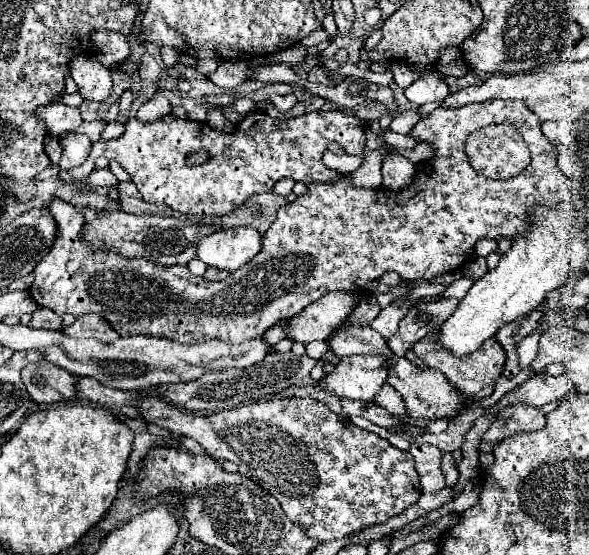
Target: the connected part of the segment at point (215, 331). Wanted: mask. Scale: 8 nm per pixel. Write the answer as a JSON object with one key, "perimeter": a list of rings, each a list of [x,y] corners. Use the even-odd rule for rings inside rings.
{"perimeter":[[[490,99],[484,103],[470,103],[456,109],[440,107],[434,109],[426,119],[420,119],[416,123],[416,127],[412,129],[412,137],[416,137],[418,141],[428,141],[436,147],[436,155],[428,161],[428,165],[432,167],[432,175],[416,173],[414,183],[398,193],[382,189],[356,189],[348,183],[344,175],[340,175],[340,179],[334,183],[310,183],[306,195],[296,197],[294,203],[288,203],[278,211],[276,221],[264,233],[262,251],[250,263],[230,273],[230,277],[224,281],[206,281],[204,277],[192,275],[188,267],[158,267],[148,259],[126,259],[118,253],[92,251],[86,243],[78,239],[78,233],[84,225],[82,211],[56,197],[48,205],[58,223],[56,241],[48,255],[36,265],[34,283],[28,291],[40,307],[48,307],[58,315],[70,313],[78,317],[84,313],[98,313],[122,337],[168,337],[180,343],[202,343],[218,337],[232,343],[242,343],[246,339],[262,335],[280,319],[298,315],[306,305],[318,301],[328,291],[350,291],[356,295],[366,295],[368,283],[372,279],[380,279],[386,271],[396,271],[402,279],[432,279],[442,273],[454,271],[474,255],[474,243],[478,239],[514,239],[518,233],[526,231],[526,217],[534,203],[556,205],[562,201],[564,175],[556,165],[556,149],[542,133],[540,119],[522,101]],[[492,123],[514,125],[522,133],[522,139],[532,153],[530,165],[516,177],[504,181],[494,181],[478,175],[470,167],[464,149],[470,133]]]}

